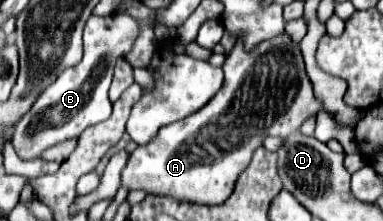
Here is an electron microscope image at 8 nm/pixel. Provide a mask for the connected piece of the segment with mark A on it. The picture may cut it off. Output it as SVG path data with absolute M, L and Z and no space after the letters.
M286 33L264 41L250 53L236 43L222 69L226 77L222 89L200 111L162 127L148 145L136 147L122 171L122 187L220 205L230 197L252 153L266 137L282 135L284 139L322 109L322 101L312 93L300 47Z

